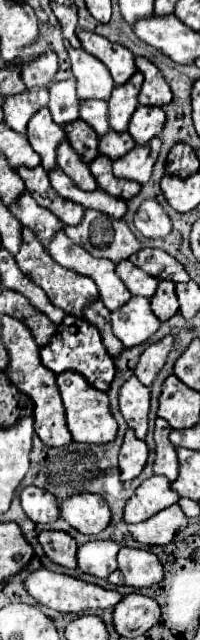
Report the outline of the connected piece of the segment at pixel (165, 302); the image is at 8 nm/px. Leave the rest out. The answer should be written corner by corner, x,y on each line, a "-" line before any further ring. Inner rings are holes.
160,281
156,293
150,301
152,301
152,311
160,321
166,321
174,313
178,313
178,297
176,297
172,281

